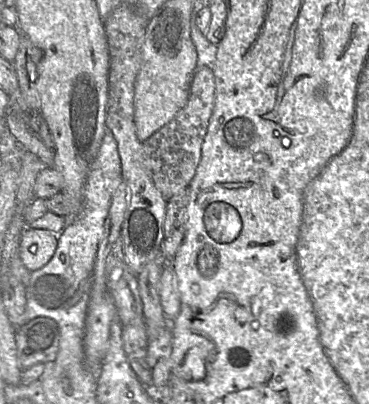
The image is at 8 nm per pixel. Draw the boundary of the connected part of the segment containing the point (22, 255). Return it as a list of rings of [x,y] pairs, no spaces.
[[[25,228],[21,234],[18,257],[30,271],[45,266],[54,255],[61,233],[40,228]]]

